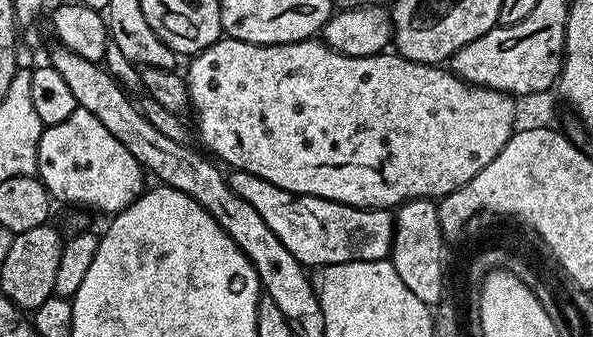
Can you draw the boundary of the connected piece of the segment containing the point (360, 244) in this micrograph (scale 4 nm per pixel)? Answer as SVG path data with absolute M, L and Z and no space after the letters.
M237 170L229 173L228 183L236 195L260 214L268 229L303 266L317 270L328 264L347 264L353 260L384 260L390 255L394 216L385 208L357 208L319 196L289 192L256 174Z

